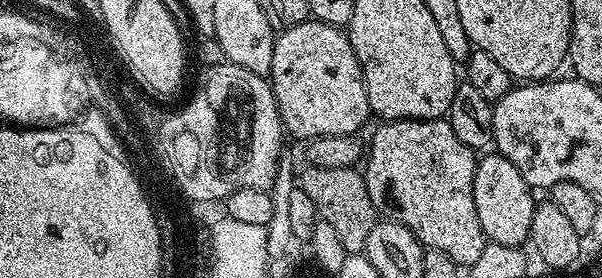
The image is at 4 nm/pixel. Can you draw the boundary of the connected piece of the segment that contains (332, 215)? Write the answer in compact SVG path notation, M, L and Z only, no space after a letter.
M310 166L300 174L300 189L308 192L321 221L332 224L343 242L347 254L361 254L368 244L368 232L372 232L380 215L368 196L366 179L354 168L320 168Z

